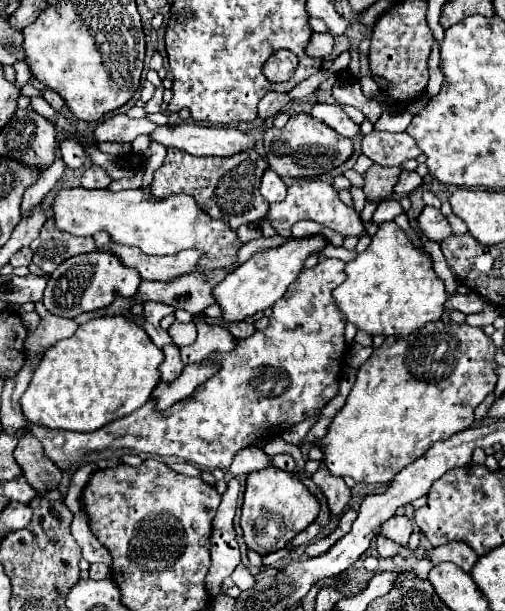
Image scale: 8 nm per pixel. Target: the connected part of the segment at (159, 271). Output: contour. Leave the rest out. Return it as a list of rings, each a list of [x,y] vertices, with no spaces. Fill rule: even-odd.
[[[110,243],[104,249],[118,255],[124,265],[136,269],[140,277],[148,281],[170,281],[180,275],[192,273],[196,271],[200,261],[200,251],[196,249],[188,249],[188,251],[180,251],[176,255],[164,255],[164,257],[146,255],[136,247],[118,245],[118,243]]]

